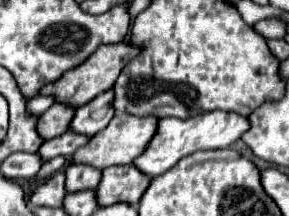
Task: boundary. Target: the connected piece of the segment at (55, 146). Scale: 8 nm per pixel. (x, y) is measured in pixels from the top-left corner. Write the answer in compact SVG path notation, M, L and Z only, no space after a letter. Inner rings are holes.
M69 130L69 132L65 132L65 134L59 136L59 138L55 136L55 138L47 140L47 142L39 148L39 154L41 154L41 158L45 158L45 160L51 160L51 158L55 158L55 156L65 156L65 158L69 158L69 156L75 154L77 148L85 146L89 140L91 140L91 136L75 134L75 132Z

